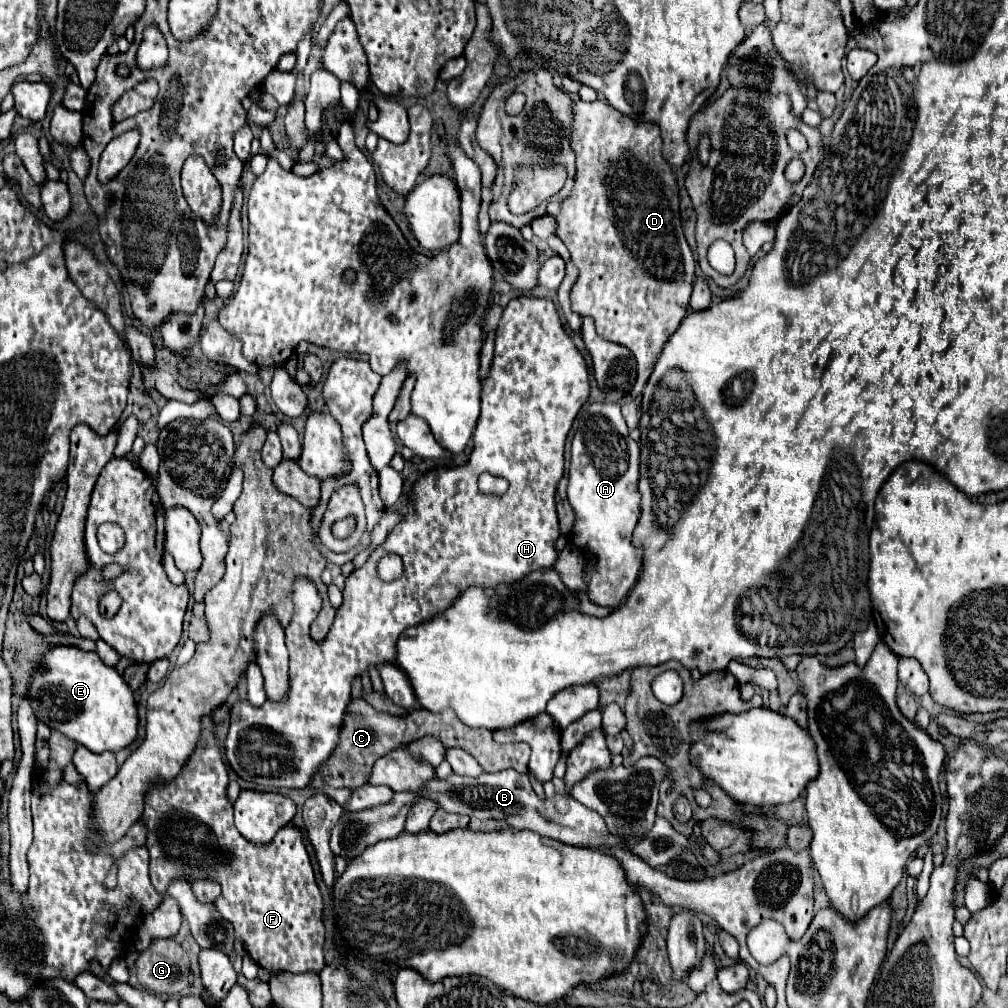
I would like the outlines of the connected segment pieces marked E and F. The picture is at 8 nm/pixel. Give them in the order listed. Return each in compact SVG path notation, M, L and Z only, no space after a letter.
M52 646L50 656L46 656L46 672L38 672L38 676L30 680L30 702L34 704L34 712L40 722L60 730L96 754L106 750L118 752L130 746L138 736L138 708L134 702L134 692L116 668L106 666L96 652L84 652L76 646Z
M206 716L202 720L202 734L200 734L200 742L194 750L194 754L190 756L190 760L186 762L186 766L182 768L180 776L176 776L172 782L168 784L156 784L148 794L146 794L146 806L144 806L144 814L140 820L146 822L146 828L148 828L148 840L146 840L146 848L150 852L150 878L152 878L152 884L158 892L166 892L166 884L170 884L170 880L174 880L174 876L190 876L190 880L198 878L198 876L214 876L220 886L222 886L222 894L214 900L214 906L216 910L226 918L230 920L230 924L234 926L234 934L236 934L236 940L240 940L248 952L248 956L264 970L268 970L270 974L278 974L278 972L322 972L322 968L326 966L324 962L324 924L322 924L322 894L316 886L316 880L314 880L314 870L312 870L312 864L310 864L310 858L308 858L308 852L306 852L306 846L302 842L302 832L290 824L290 828L282 828L282 832L278 832L278 836L274 838L274 844L266 844L266 848L258 848L256 844L250 844L248 840L244 840L244 836L234 828L234 818L232 818L232 804L228 802L226 798L226 786L228 786L228 770L226 770L226 764L224 764L224 758L222 758L222 750L218 746L218 738L216 738L216 732L212 730L212 722L210 722L210 716Z

